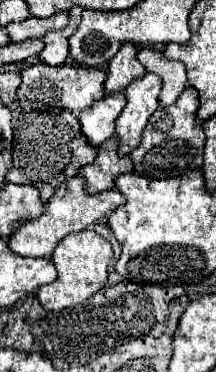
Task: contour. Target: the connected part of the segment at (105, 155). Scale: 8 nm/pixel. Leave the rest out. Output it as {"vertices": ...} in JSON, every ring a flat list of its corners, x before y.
{"vertices":[[111,138,97,148,95,162,81,168,79,176,85,180,87,194,99,194,103,190,111,190,115,178,125,172,133,172,131,158,117,156,117,138]]}

